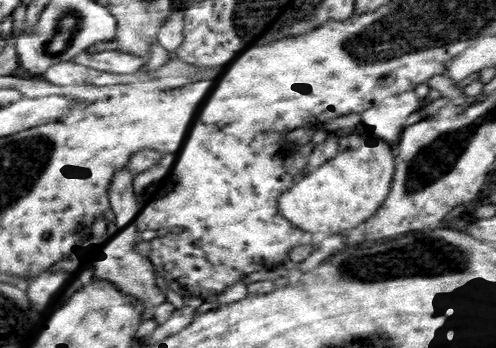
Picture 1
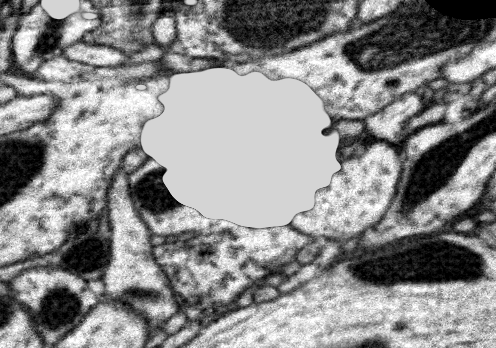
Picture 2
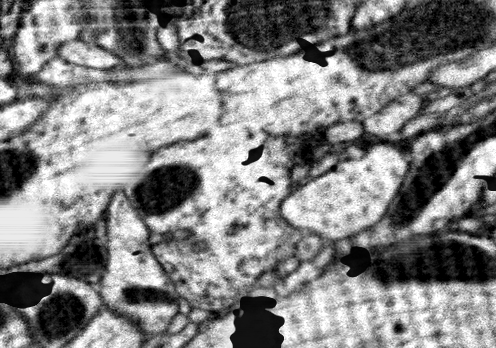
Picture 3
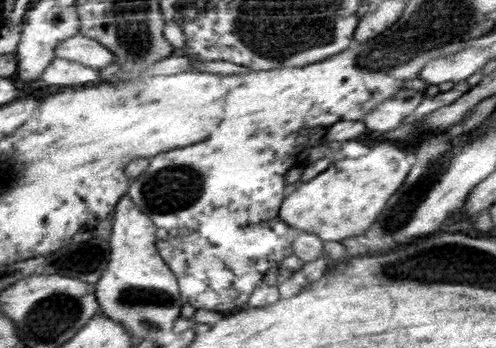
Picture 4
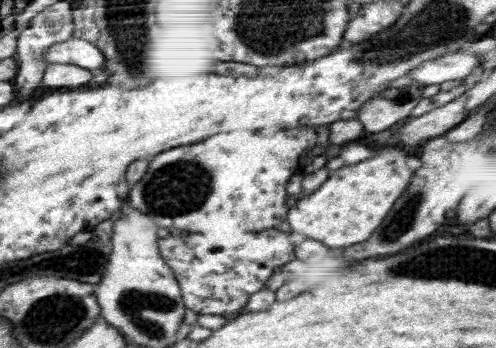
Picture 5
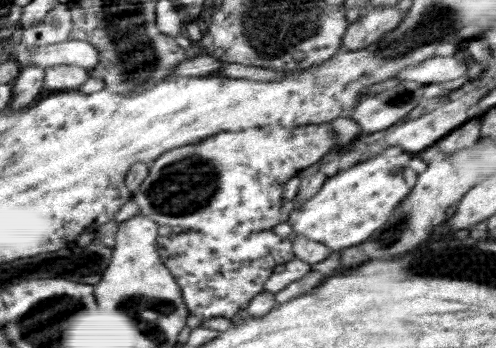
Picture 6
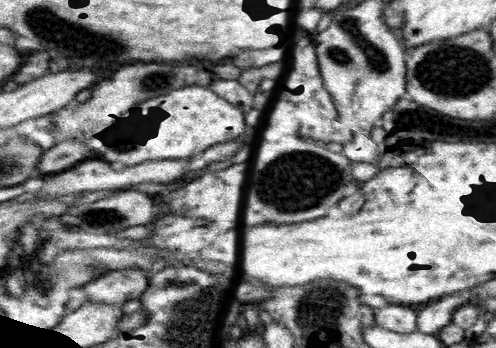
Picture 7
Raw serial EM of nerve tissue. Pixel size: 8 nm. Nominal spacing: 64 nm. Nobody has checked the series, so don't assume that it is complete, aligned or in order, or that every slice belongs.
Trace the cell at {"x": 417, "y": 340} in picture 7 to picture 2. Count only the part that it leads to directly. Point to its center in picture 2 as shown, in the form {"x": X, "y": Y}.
{"x": 95, "y": 55}

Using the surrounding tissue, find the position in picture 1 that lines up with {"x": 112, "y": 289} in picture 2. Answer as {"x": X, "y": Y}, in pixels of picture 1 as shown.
{"x": 100, "y": 279}

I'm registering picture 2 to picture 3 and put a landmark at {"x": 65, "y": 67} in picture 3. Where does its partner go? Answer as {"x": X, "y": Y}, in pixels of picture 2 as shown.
{"x": 66, "y": 67}

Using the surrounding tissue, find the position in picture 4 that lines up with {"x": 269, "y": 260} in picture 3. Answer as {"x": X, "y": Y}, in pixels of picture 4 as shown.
{"x": 271, "y": 259}

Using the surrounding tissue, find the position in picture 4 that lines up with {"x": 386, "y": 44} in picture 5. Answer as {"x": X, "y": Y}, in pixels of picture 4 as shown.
{"x": 389, "y": 47}

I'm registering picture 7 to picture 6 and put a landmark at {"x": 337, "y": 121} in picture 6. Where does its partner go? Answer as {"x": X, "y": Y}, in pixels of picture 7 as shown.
{"x": 169, "y": 211}

